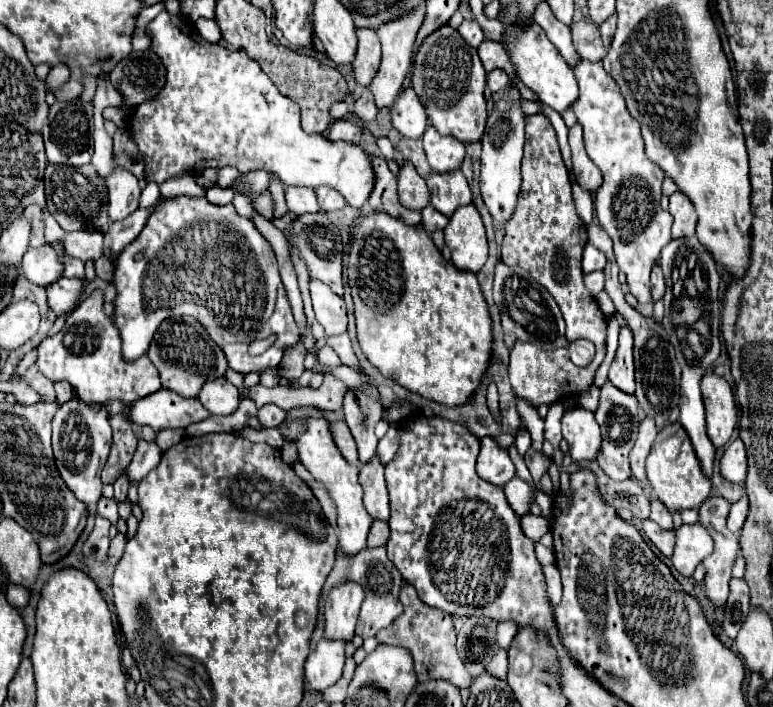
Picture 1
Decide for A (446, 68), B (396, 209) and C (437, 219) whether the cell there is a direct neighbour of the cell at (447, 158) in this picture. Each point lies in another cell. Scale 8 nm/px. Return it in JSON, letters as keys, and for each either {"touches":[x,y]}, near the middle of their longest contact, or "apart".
{"A":{"touches":[446,134]},"B":"apart","C":"apart"}

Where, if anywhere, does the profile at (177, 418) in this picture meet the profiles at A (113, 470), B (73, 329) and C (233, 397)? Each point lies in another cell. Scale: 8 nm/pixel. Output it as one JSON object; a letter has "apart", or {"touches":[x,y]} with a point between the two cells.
{"A":{"touches":[134,427]},"B":{"touches":[146,396]},"C":{"touches":[203,405]}}

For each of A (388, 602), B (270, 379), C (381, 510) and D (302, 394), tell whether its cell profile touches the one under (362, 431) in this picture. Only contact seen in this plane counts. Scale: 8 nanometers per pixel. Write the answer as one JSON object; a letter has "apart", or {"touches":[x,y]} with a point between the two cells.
{"A":"apart","B":"apart","C":{"touches":[368,460]},"D":{"touches":[342,399]}}

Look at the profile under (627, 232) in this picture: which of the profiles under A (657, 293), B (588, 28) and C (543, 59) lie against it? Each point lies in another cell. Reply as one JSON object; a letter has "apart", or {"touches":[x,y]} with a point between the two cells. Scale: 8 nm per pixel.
{"A":{"touches":[649,282]},"B":{"touches":[590,60]},"C":{"touches":[578,86]}}

